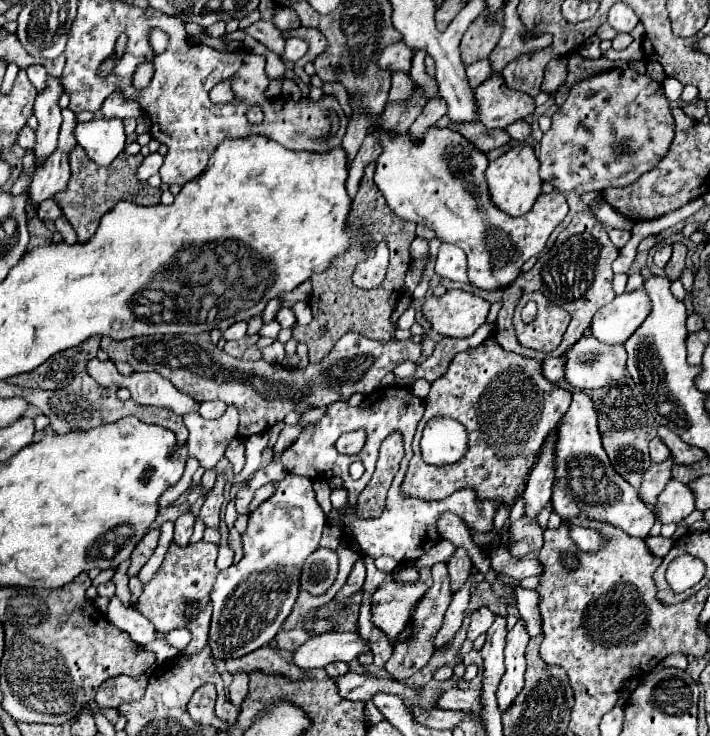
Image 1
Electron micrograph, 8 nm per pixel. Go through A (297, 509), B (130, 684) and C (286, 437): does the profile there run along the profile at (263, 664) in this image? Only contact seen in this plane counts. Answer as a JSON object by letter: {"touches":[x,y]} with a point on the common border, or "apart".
{"A":{"touches":[249,652]},"B":"apart","C":"apart"}

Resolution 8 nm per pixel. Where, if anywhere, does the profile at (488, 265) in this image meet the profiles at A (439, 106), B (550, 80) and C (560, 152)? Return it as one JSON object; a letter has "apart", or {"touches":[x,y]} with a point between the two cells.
{"A":{"touches":[422,136]},"B":"apart","C":{"touches":[560,192]}}

